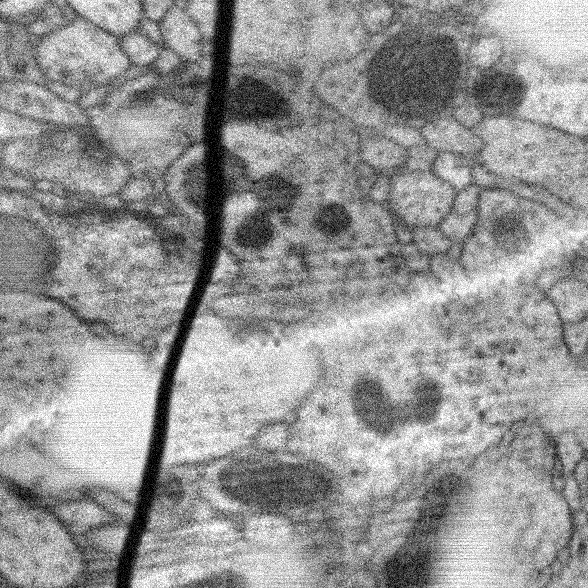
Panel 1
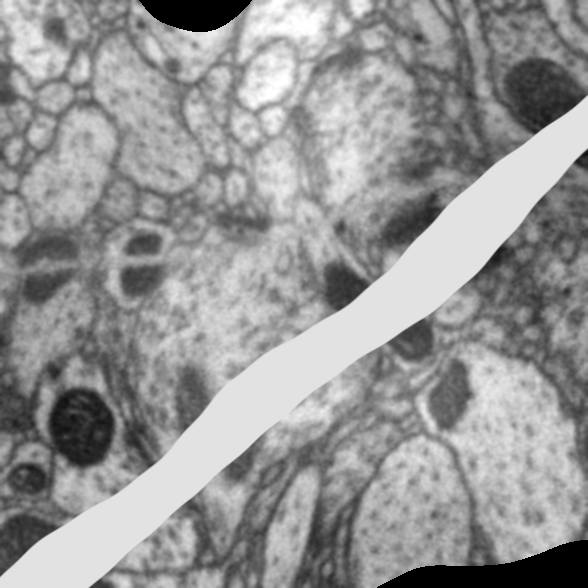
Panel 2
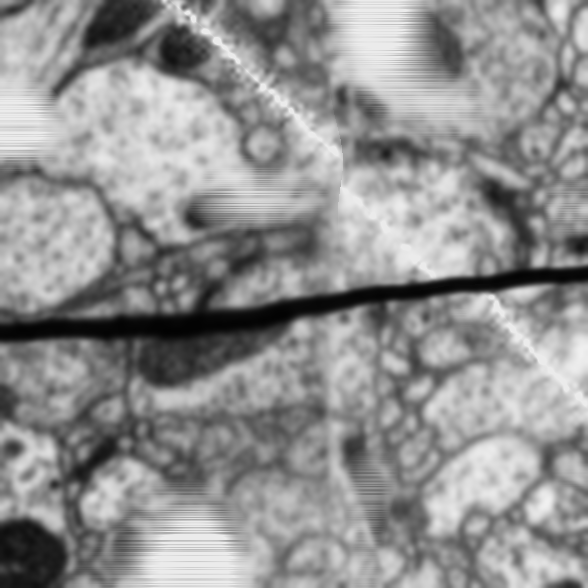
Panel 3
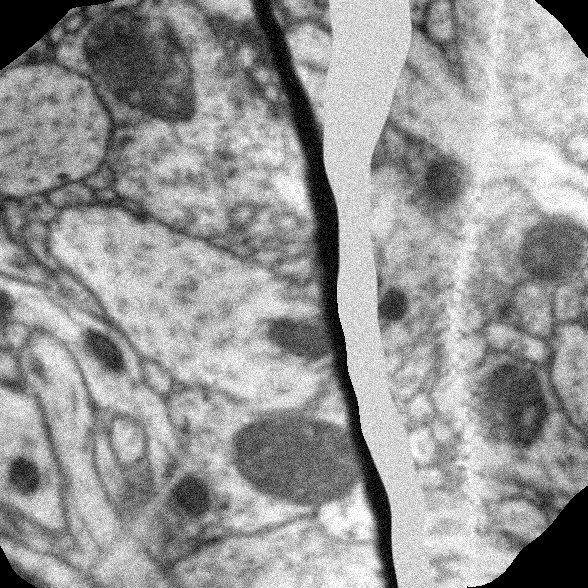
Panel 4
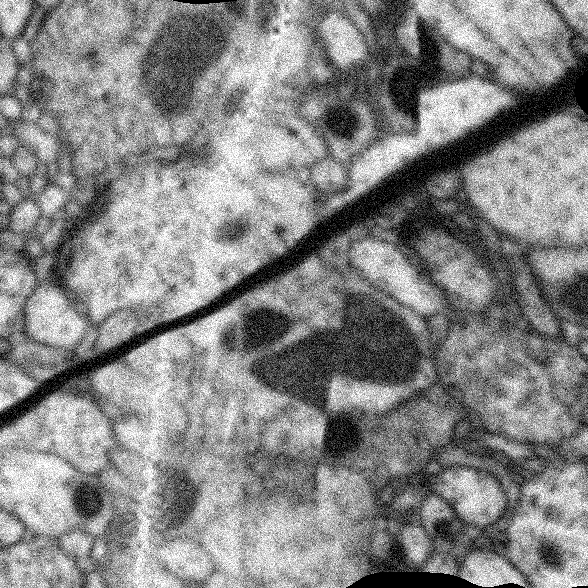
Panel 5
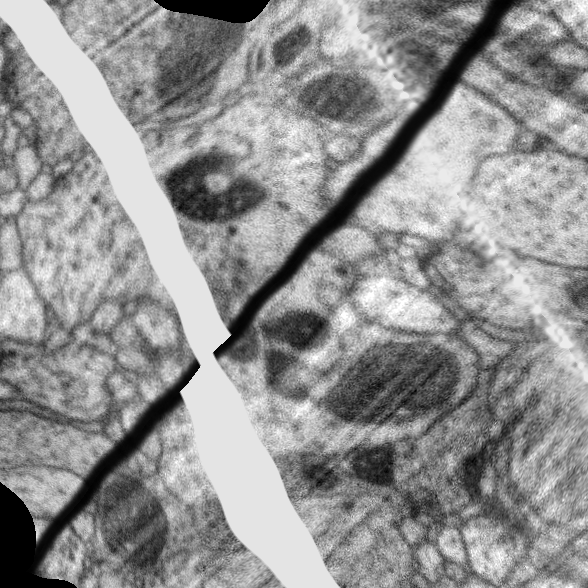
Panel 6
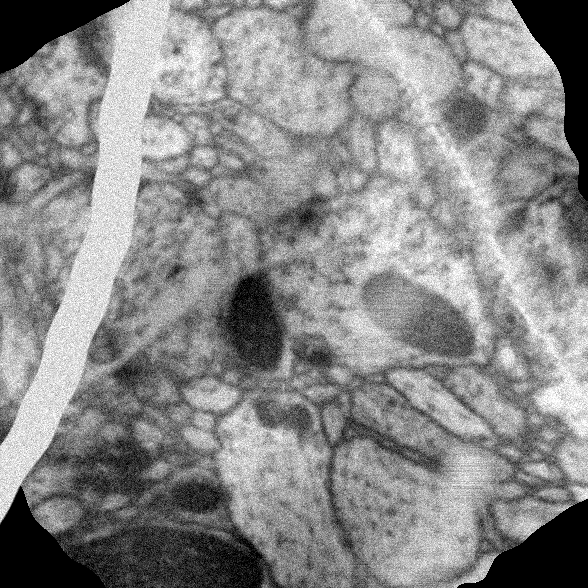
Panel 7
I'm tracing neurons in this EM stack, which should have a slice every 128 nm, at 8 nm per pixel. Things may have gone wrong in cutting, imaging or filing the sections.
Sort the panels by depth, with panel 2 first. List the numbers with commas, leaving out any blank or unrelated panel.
2, 7, 3, 5, 6, 1, 4

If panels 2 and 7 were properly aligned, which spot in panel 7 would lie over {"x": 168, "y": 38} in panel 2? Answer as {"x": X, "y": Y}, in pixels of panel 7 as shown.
{"x": 197, "y": 71}

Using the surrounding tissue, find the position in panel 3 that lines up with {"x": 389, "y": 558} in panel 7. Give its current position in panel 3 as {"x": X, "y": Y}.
{"x": 8, "y": 210}

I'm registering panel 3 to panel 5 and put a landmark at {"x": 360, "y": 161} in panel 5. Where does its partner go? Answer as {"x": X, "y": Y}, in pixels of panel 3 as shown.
{"x": 235, "y": 118}

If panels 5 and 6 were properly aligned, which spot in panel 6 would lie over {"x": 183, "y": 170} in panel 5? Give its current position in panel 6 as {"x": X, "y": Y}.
{"x": 200, "y": 131}

